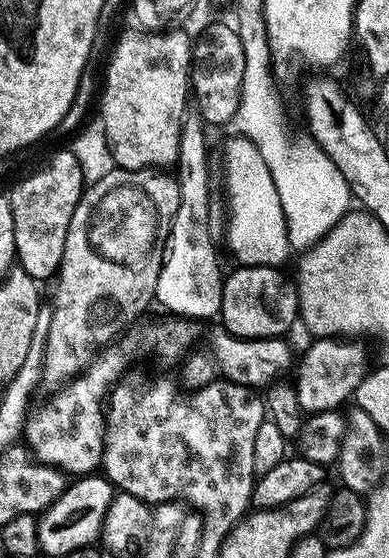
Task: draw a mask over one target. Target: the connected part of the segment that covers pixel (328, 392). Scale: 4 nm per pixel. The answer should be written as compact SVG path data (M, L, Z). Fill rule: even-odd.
M319 338L311 341L302 363L298 366L298 378L293 379L300 408L307 414L319 414L325 410L339 409L341 402L350 402L357 392L357 386L368 373L366 354L358 346L349 346L349 341Z

